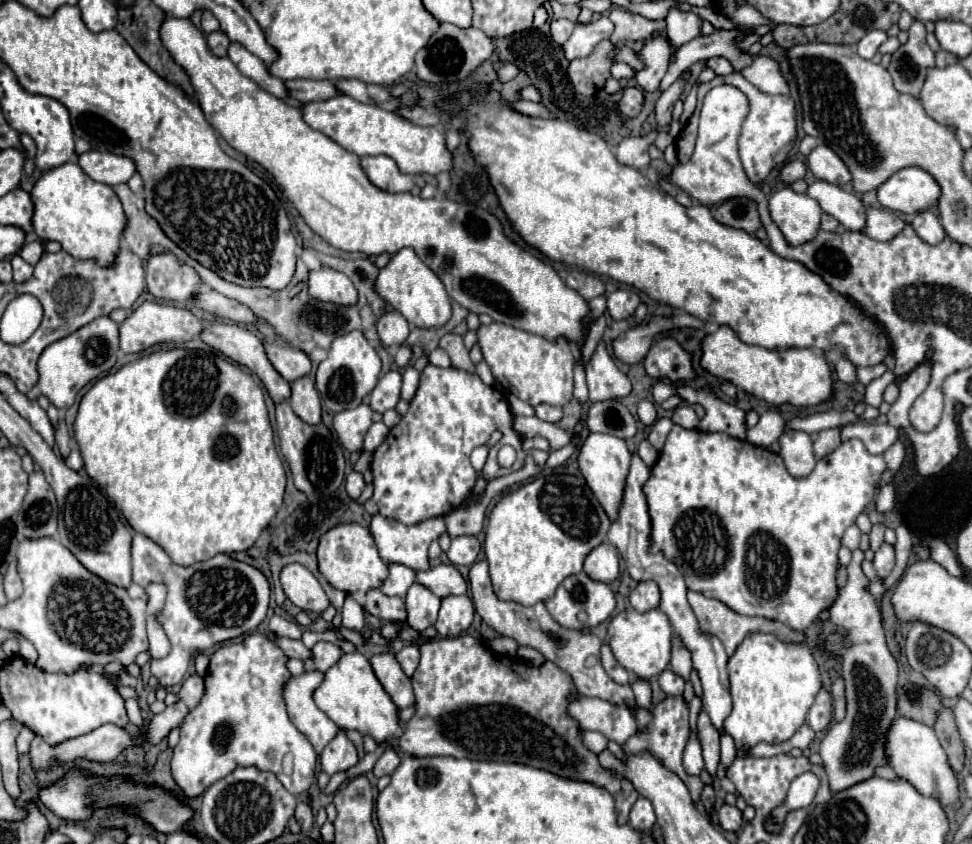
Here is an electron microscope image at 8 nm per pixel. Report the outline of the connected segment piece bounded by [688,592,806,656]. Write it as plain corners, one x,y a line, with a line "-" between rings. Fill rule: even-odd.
688,592
688,602
700,622
700,628
706,632
706,634
712,634
712,636
718,636
728,652
728,656
732,656
738,648
738,644
752,632
764,632
764,634
774,634
778,640
782,640
784,644
802,644
806,640
804,632
798,632
798,630
792,630
790,626
782,624
782,622
776,622
776,620
766,620
766,618
750,618
750,616
740,616
736,614
734,610
730,610
726,604
714,600
714,598
706,598
702,596
700,592

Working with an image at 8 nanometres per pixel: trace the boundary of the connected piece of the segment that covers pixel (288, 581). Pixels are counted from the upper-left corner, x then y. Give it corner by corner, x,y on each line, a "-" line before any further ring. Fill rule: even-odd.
288,564
282,570
280,580
282,580
282,588
284,588
286,596
300,610
304,610
304,612
318,612
320,614
320,612
324,612
330,606
328,596
324,594
320,582
304,566

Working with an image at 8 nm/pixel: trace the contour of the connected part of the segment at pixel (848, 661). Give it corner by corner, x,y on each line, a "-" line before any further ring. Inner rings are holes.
854,550
852,562
848,566
848,582
840,588
836,602
830,608
830,620
836,626
844,626
848,632
848,648
842,654
842,678
846,682
846,702
848,712
842,722
836,722
824,740
820,742
822,764
830,782
832,792
842,792
854,784
860,784
874,776
874,770
888,764
886,756
886,734
896,718
896,682
898,664
890,654
882,630
880,610
866,592
868,578
864,576
860,562
864,560
862,550
-
858,722
868,722
860,726

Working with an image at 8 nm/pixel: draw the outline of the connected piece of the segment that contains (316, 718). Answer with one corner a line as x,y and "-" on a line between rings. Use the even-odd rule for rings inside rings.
306,672
302,676
292,676
284,686
284,700
294,726
304,732
314,750
320,754
324,746
338,734
338,726
314,704
314,690
324,680
324,672

